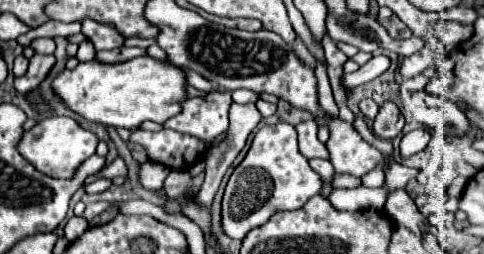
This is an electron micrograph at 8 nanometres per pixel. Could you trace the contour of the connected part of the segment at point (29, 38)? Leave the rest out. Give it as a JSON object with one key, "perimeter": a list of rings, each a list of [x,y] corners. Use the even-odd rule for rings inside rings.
{"perimeter":[[[49,20],[47,23],[39,26],[38,28],[32,29],[26,34],[19,36],[17,41],[21,46],[27,47],[34,39],[39,37],[67,37],[80,33],[80,30],[81,24],[79,22],[63,23],[56,20]]]}

